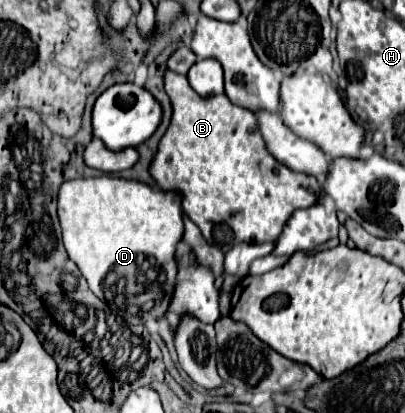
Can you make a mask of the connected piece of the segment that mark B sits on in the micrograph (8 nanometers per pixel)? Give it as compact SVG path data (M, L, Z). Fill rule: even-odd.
M165 71L163 87L169 95L173 115L165 135L157 145L157 153L149 165L149 173L159 189L175 193L179 191L183 211L197 223L207 243L227 253L235 243L265 243L277 239L293 211L317 203L317 179L291 171L289 167L283 167L281 163L271 159L269 151L263 147L263 139L259 139L255 117L249 109L233 105L227 95L201 97L189 87L185 75L173 71Z

